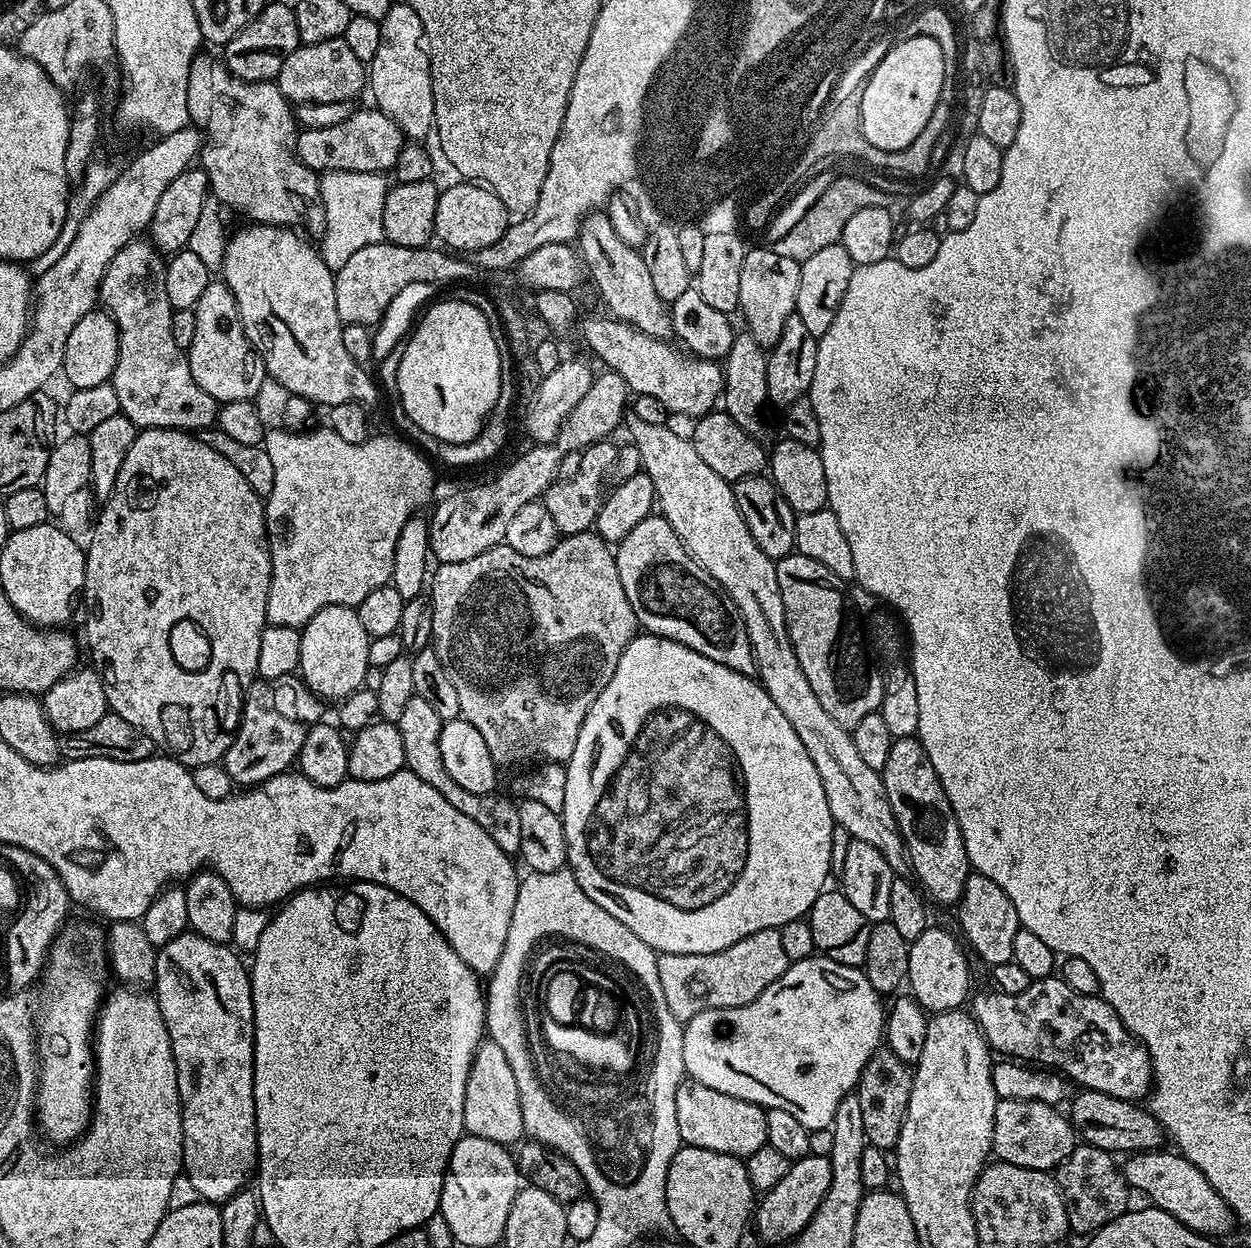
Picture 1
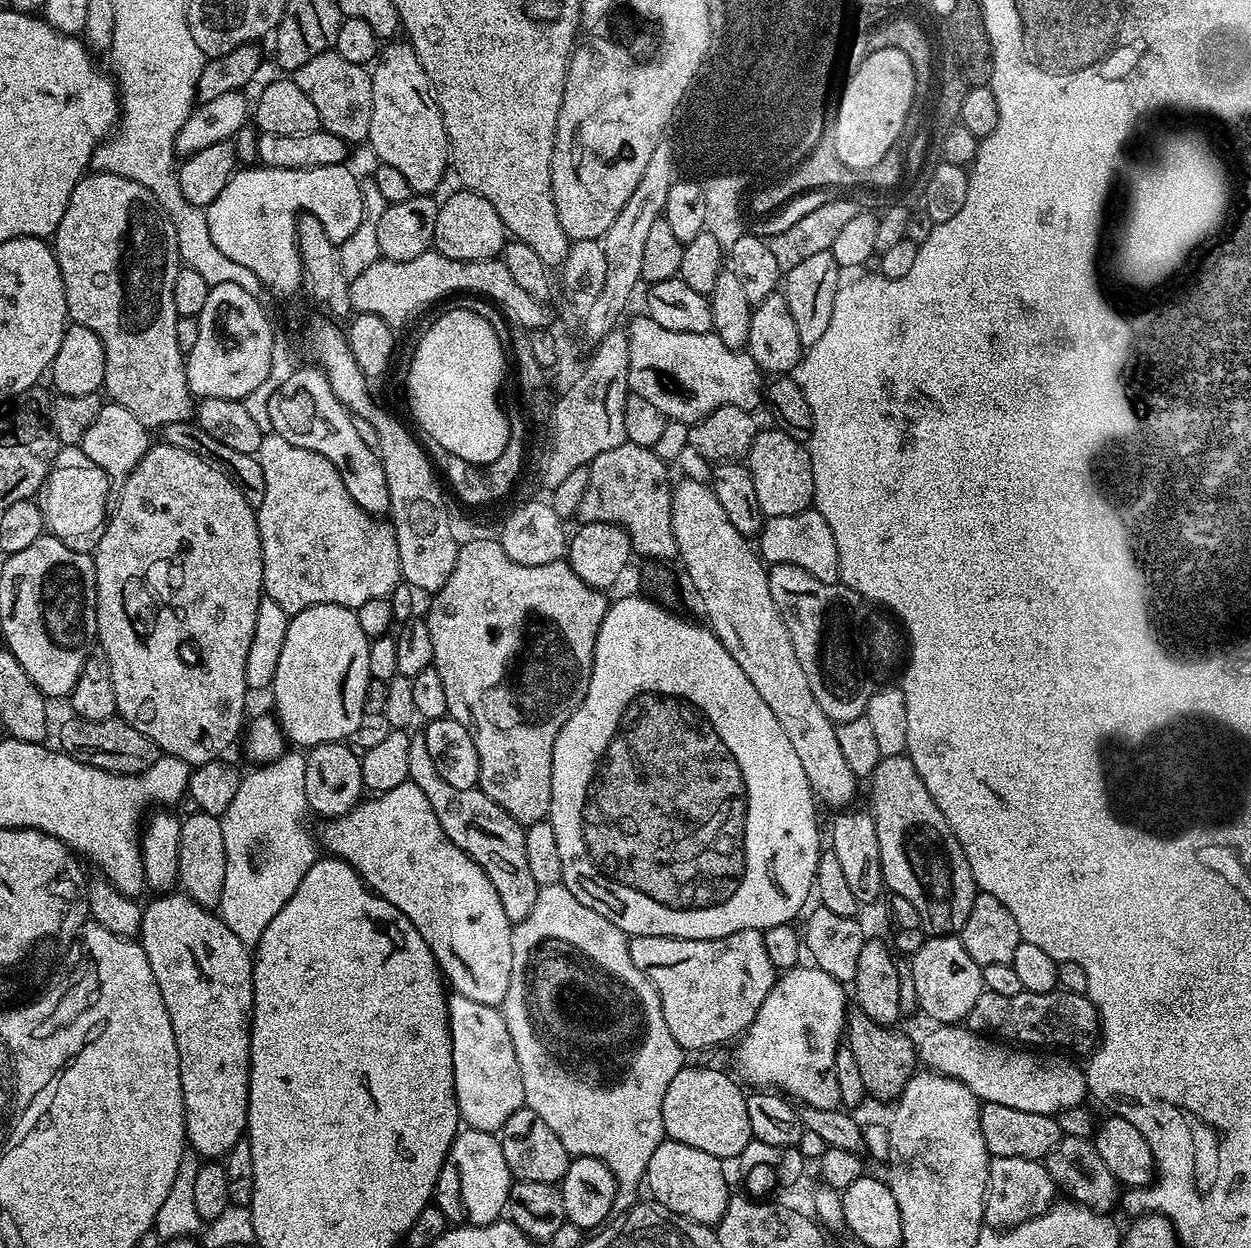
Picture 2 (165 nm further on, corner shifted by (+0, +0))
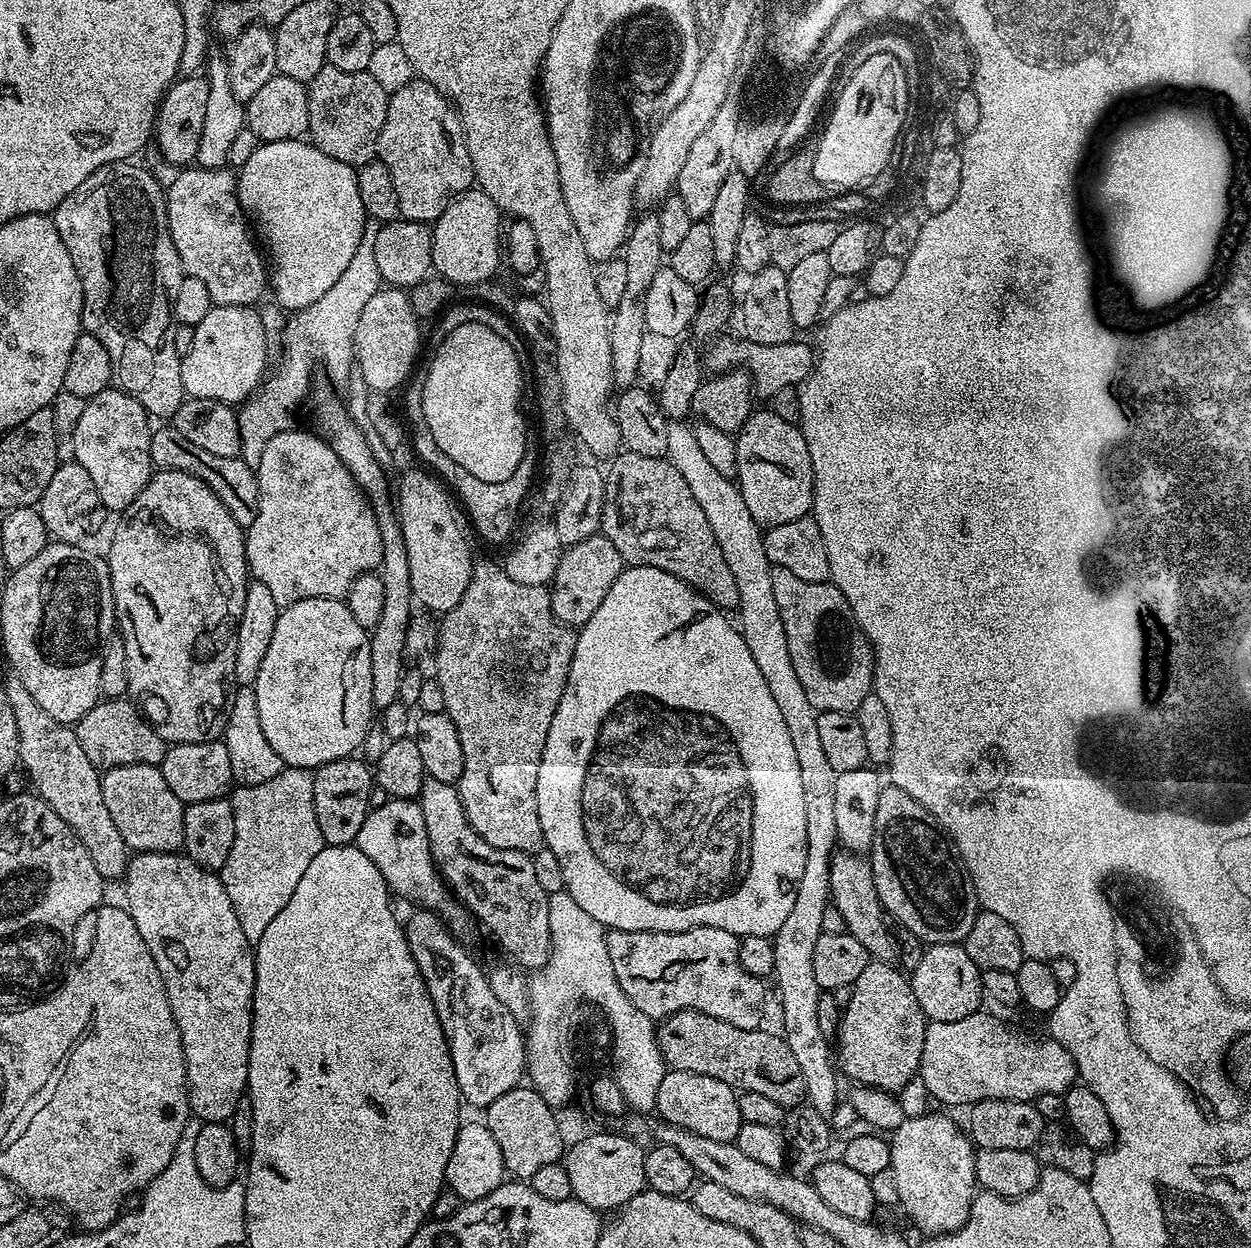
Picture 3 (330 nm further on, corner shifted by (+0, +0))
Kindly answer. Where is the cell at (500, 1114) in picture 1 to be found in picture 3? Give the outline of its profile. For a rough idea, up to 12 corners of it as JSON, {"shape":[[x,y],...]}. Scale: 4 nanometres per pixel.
{"shape":[[437,913],[404,937],[480,1110],[525,1079],[521,1021]]}

